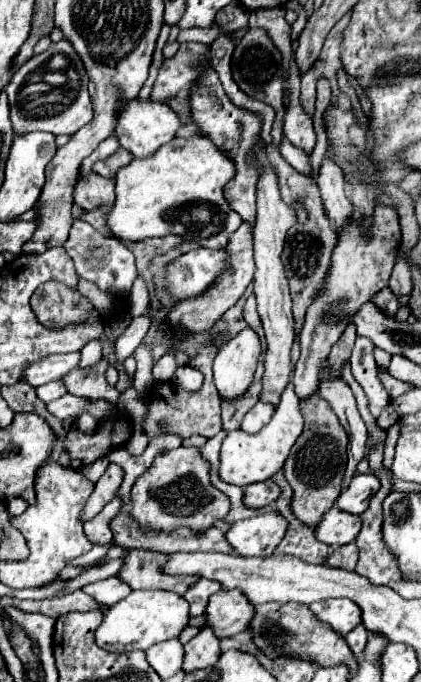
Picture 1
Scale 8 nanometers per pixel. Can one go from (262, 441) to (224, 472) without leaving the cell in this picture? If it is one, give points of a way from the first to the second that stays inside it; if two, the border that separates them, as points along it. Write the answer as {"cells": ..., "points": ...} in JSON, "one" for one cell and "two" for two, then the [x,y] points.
{"cells":"one","points":[[224,470]]}

